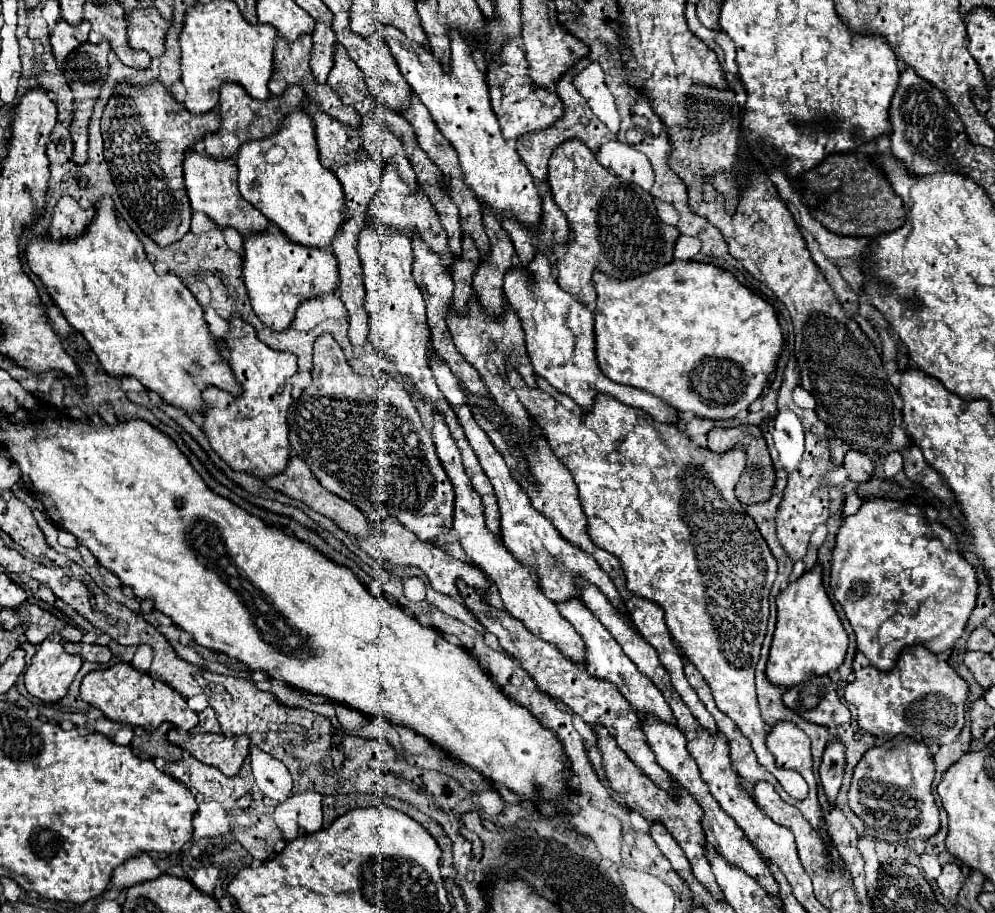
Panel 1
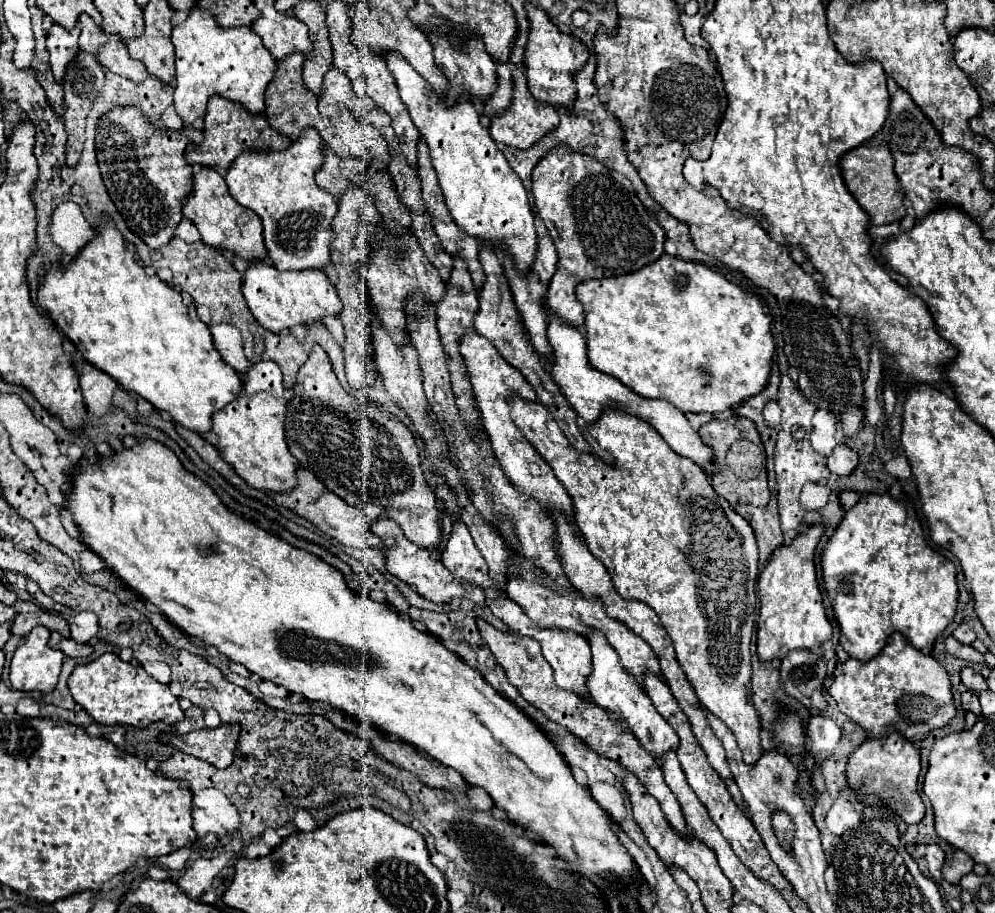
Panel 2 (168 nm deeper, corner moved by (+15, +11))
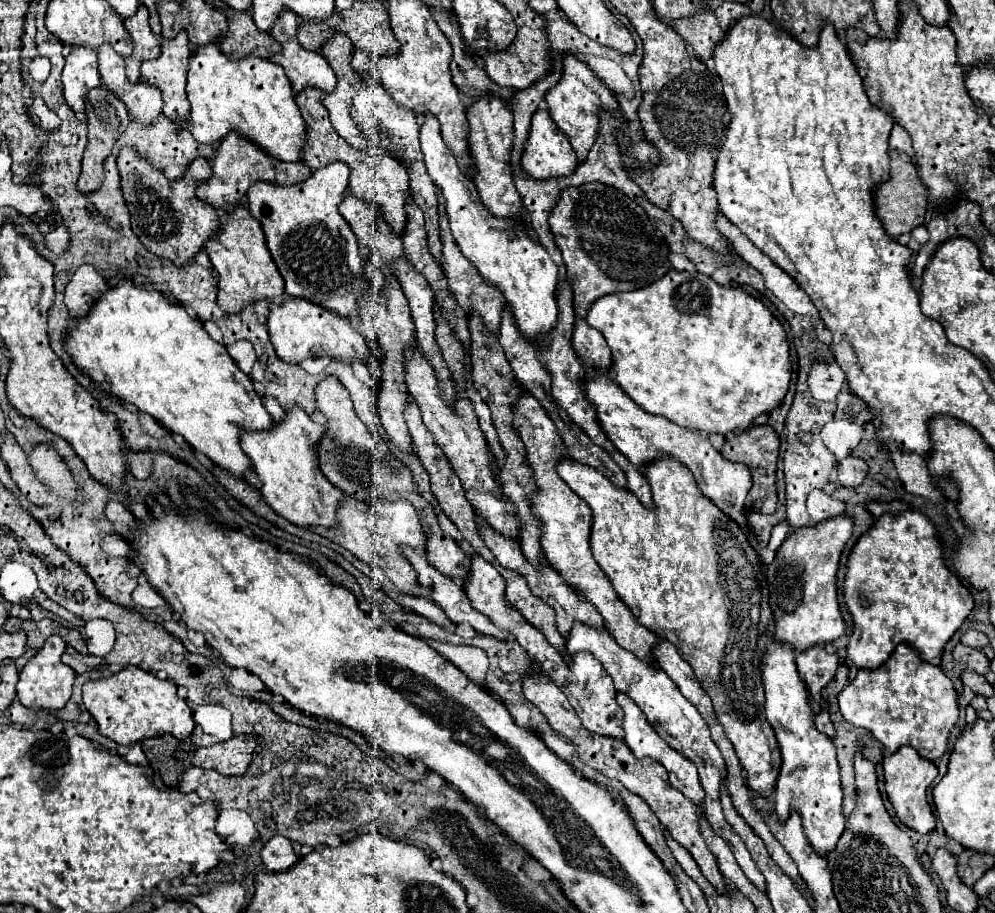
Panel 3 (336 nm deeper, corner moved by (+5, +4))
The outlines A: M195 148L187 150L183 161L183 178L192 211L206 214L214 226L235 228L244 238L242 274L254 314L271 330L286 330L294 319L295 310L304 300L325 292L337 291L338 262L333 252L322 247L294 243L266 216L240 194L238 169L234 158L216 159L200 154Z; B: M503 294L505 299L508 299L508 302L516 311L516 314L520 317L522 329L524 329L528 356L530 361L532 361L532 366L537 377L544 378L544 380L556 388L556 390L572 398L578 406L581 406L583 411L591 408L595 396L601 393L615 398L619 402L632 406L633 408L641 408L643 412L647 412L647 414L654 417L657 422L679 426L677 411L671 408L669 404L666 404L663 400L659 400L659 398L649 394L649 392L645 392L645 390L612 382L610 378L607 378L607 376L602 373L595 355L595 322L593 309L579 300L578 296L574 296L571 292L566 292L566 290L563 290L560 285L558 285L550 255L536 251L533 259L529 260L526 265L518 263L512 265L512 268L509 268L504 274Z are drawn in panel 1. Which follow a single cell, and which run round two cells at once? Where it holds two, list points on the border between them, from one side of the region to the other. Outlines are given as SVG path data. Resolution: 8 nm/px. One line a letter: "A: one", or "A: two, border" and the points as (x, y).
A: two, border (270, 225), (259, 231), (251, 231), (243, 237)
B: one

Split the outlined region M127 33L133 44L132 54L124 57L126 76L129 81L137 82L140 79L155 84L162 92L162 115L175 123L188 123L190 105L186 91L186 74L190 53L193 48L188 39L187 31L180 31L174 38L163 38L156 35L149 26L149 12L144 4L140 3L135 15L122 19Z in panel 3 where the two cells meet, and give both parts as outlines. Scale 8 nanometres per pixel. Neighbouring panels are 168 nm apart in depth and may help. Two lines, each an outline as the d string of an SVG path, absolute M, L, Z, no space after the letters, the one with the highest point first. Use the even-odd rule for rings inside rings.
M140 3L135 15L122 21L133 44L132 54L124 57L126 76L129 81L137 82L142 79L140 67L144 60L159 57L160 40L149 26L149 12L144 4Z
M180 31L174 38L163 38L163 35L158 35L160 40L161 52L159 57L152 60L144 60L140 67L142 79L148 83L155 84L162 92L162 115L165 115L175 123L188 123L190 114L190 105L188 102L186 91L186 74L190 53L193 48L188 39L187 31Z

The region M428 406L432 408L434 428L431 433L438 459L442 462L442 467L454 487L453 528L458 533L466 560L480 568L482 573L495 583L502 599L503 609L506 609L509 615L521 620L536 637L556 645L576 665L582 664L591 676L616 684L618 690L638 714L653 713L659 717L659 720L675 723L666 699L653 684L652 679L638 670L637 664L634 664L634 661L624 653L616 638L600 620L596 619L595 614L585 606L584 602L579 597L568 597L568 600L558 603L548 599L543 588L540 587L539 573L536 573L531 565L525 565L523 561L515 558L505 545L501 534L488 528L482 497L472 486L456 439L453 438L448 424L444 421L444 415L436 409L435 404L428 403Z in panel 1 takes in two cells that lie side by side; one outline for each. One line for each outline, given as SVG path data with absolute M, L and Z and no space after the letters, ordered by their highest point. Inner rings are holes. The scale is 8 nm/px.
M428 403L428 406L432 408L434 428L431 433L438 459L442 462L442 467L446 470L446 475L454 487L453 528L458 533L459 543L464 549L466 560L480 568L482 573L485 573L495 583L502 599L503 609L506 609L509 615L521 620L536 637L556 645L576 665L583 664L585 644L580 635L572 624L561 616L555 602L544 594L543 588L539 584L539 573L536 573L531 565L525 565L523 561L515 558L505 545L501 534L488 528L482 497L472 486L456 439L453 438L448 424L444 421L444 415L436 409L435 404Z
M568 597L568 600L560 601L555 603L555 605L558 607L561 616L572 624L572 627L575 628L575 631L578 632L585 644L584 662L582 665L586 668L588 674L616 684L618 690L638 714L653 713L659 717L659 720L675 723L666 699L664 699L660 690L656 688L656 685L653 684L652 679L638 670L637 664L634 664L634 661L624 653L616 638L601 624L600 620L596 619L595 614L585 606L579 597Z

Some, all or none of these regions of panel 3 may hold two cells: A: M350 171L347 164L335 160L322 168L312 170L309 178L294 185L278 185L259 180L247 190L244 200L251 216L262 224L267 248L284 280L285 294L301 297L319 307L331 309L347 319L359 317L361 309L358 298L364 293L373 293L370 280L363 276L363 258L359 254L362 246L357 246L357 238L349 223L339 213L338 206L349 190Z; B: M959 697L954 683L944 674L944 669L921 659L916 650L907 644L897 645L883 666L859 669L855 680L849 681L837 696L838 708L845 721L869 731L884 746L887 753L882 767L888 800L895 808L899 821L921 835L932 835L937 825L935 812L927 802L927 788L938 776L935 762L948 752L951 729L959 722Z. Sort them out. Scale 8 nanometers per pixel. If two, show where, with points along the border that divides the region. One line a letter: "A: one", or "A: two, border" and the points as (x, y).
A: one
B: two, border (887, 753), (894, 751), (902, 745), (911, 745), (921, 755), (934, 763)

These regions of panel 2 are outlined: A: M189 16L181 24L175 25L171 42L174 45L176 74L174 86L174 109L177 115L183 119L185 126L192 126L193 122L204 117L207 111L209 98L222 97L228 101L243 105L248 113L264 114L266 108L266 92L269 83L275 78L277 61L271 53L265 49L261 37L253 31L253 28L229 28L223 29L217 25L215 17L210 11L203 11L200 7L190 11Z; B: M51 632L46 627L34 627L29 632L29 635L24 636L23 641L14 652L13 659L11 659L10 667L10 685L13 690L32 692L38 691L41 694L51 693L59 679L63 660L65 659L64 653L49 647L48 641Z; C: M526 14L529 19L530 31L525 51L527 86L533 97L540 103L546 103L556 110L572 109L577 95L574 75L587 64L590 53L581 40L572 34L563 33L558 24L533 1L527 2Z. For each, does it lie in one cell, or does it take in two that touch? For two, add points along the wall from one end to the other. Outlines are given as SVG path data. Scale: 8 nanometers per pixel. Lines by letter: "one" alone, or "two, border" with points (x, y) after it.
A: one
B: one
C: one

